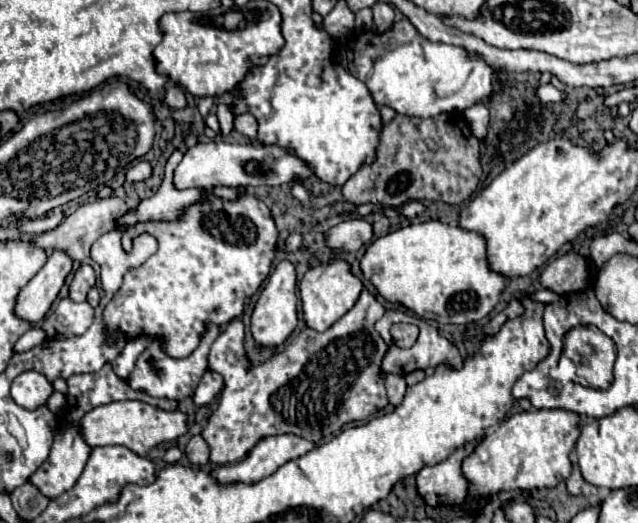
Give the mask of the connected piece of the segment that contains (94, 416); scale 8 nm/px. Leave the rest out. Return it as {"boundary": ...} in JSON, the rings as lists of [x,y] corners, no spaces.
{"boundary":[[[123,400],[123,402],[111,402],[91,410],[89,414],[83,416],[81,428],[83,428],[83,438],[93,448],[121,444],[137,452],[139,456],[145,456],[149,450],[153,450],[161,442],[171,442],[187,434],[189,416],[187,412],[181,412],[181,410],[161,410],[157,406],[139,402],[139,400]]]}

